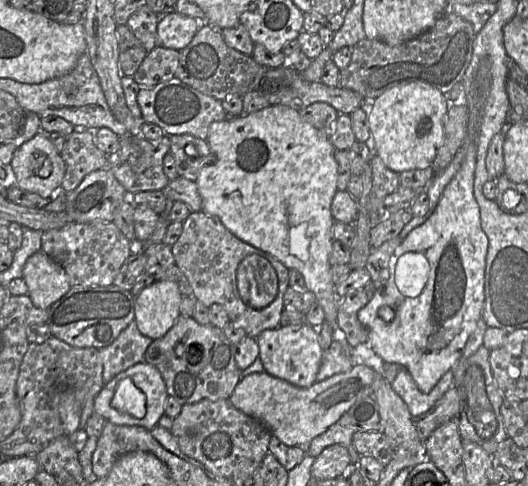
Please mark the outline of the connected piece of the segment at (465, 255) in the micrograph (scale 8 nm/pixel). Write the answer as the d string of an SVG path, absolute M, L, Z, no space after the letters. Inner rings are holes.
M482 66L478 73L478 89L470 98L465 94L468 109L466 157L455 176L446 186L430 217L414 228L391 256L389 278L383 285L376 285L370 301L358 312L358 319L368 331L365 345L383 361L403 366L412 376L418 389L430 392L440 378L458 362L469 336L477 328L484 307L484 282L486 255L489 240L481 227L480 209L474 196L476 167L476 129L481 123L488 95L492 89L491 66Z

